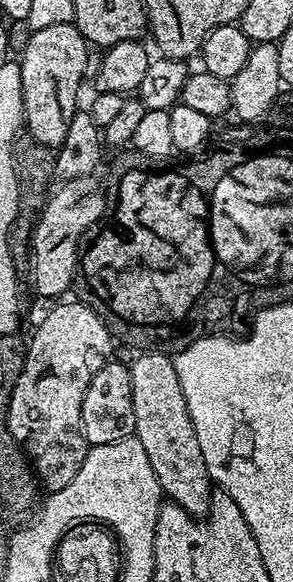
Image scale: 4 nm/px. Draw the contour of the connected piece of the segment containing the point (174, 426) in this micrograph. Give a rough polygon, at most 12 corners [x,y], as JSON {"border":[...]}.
{"border":[[169,353],[130,364],[134,438],[191,516],[214,481]]}

